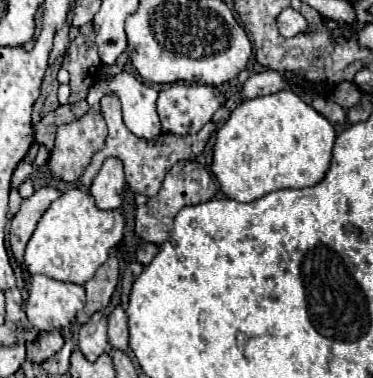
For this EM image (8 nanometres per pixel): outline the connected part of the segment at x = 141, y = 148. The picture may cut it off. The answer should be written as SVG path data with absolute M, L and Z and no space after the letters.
M105 96L101 100L101 112L105 116L105 122L109 126L109 136L107 136L107 142L105 142L105 148L101 152L97 152L91 160L91 164L87 166L85 172L81 176L81 185L85 190L89 190L93 178L97 176L97 172L101 170L103 162L107 158L117 158L123 162L123 170L125 170L125 180L127 180L127 186L135 192L135 194L145 194L145 196L155 196L161 188L161 182L167 174L167 170L179 162L179 160L191 160L195 156L199 156L207 144L207 140L211 138L211 134L215 134L215 128L217 124L215 122L207 122L207 126L201 128L201 132L197 134L189 134L189 136L179 136L179 134L161 134L159 138L153 138L153 140L143 140L143 138L137 138L135 134L131 134L127 130L127 126L123 124L123 118L121 118L121 108L119 108L119 100L115 100L115 96Z

